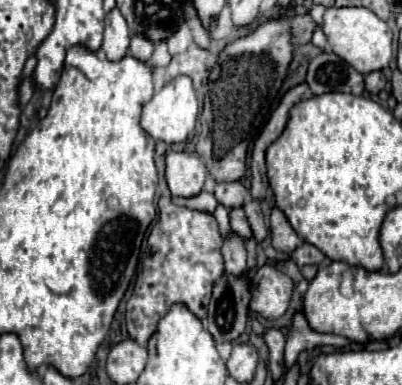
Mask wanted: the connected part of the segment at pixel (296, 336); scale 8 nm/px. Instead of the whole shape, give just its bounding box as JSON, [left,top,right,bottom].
[286,314,352,368]

